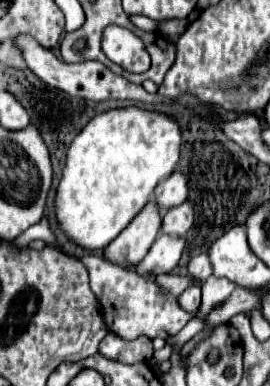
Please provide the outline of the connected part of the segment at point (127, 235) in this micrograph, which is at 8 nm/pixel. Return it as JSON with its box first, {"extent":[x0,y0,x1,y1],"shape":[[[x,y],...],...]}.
{"extent":[104,201,162,265],"shape":[[[150,201],[148,205],[144,205],[140,215],[136,215],[136,219],[132,219],[132,223],[104,249],[104,259],[116,265],[138,265],[160,235],[160,223],[162,215],[160,211],[156,211],[156,203]]]}

